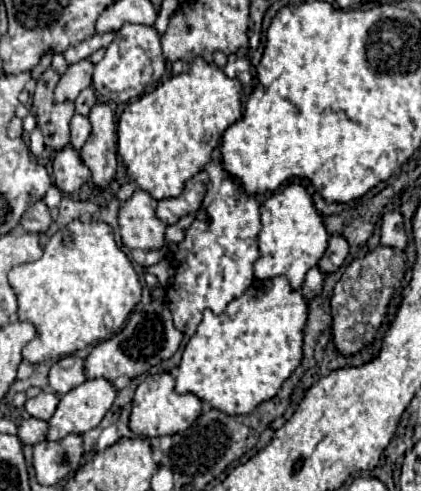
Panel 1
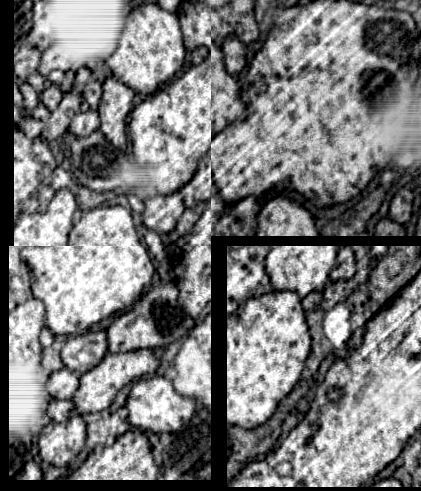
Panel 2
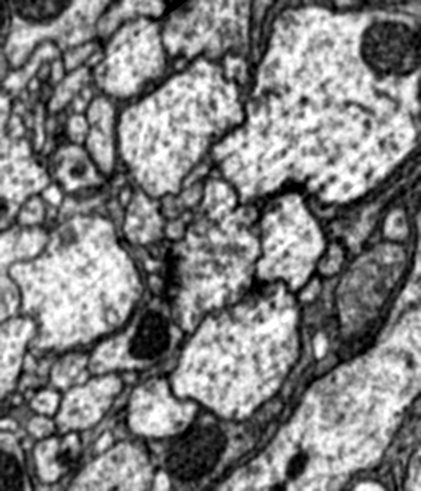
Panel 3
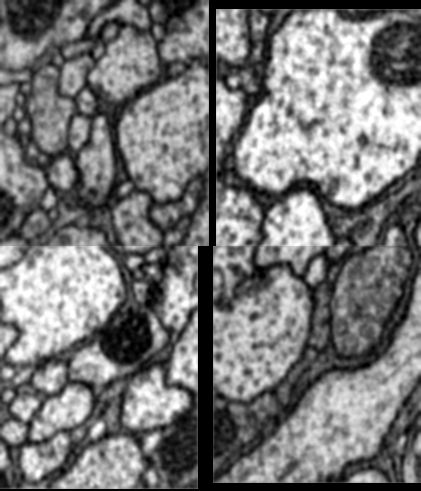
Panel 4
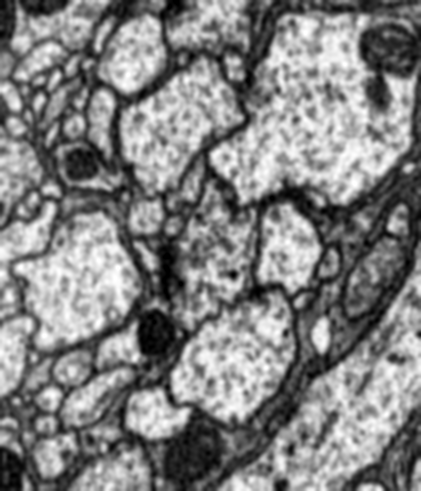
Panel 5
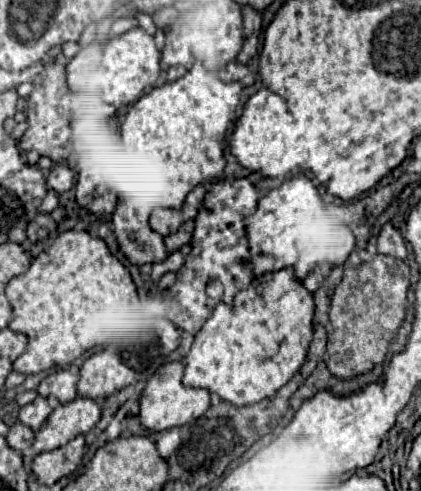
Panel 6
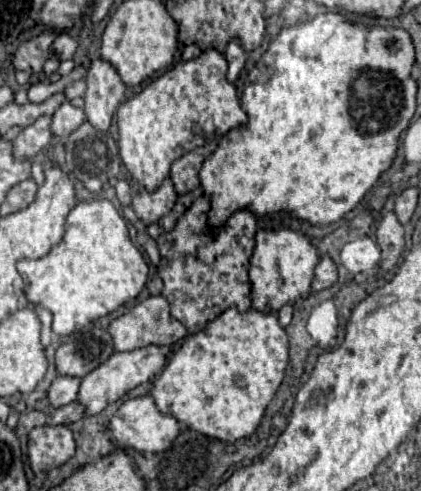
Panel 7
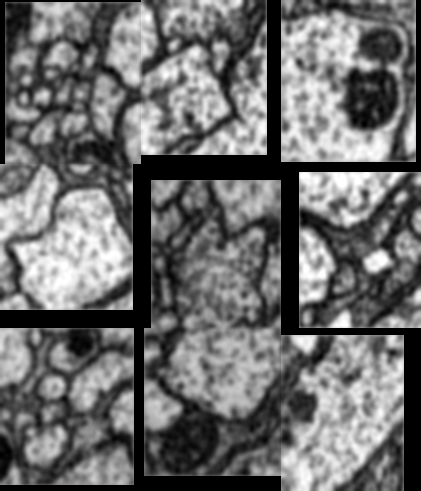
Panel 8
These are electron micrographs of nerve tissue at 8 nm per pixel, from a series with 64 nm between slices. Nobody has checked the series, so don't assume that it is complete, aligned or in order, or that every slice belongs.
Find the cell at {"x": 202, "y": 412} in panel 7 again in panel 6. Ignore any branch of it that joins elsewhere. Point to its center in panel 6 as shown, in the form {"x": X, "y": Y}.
{"x": 247, "y": 351}

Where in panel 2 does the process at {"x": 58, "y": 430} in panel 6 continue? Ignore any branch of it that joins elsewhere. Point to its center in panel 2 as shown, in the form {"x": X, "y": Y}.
{"x": 96, "y": 391}

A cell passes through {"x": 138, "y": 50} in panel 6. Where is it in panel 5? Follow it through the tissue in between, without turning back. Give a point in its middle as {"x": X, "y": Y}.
{"x": 136, "y": 57}

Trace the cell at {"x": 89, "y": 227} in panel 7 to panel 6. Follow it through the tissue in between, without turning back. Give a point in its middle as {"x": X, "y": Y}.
{"x": 74, "y": 296}

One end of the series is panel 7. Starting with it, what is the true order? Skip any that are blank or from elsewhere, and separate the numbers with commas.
7, 8, 2, 5, 3, 1, 4, 6

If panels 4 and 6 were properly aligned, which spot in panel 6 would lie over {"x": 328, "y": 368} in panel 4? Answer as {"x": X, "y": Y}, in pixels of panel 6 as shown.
{"x": 326, "y": 376}

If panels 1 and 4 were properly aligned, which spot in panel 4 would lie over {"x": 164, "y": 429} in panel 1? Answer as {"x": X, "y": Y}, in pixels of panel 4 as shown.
{"x": 151, "y": 426}

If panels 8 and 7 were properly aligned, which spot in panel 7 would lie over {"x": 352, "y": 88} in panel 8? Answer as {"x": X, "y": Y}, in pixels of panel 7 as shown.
{"x": 358, "y": 90}

